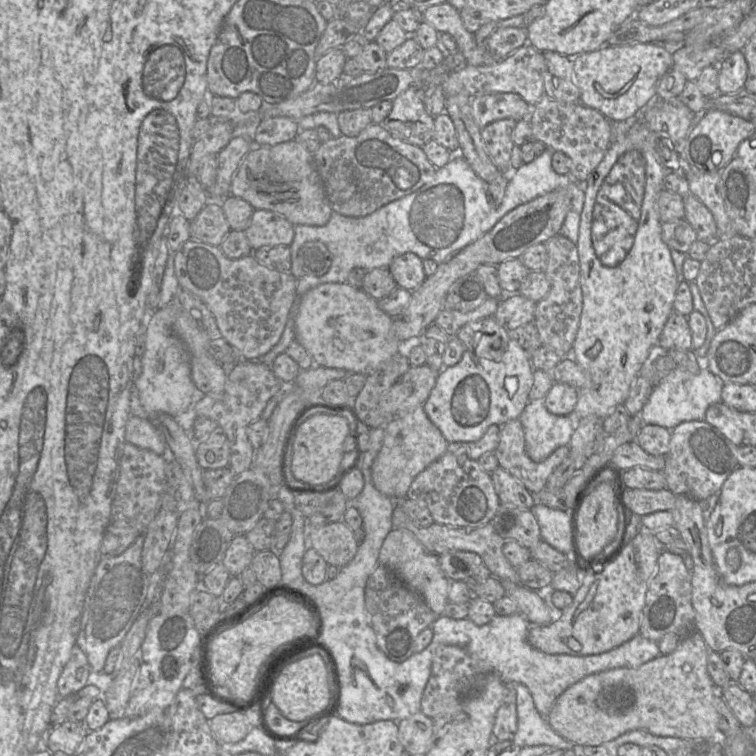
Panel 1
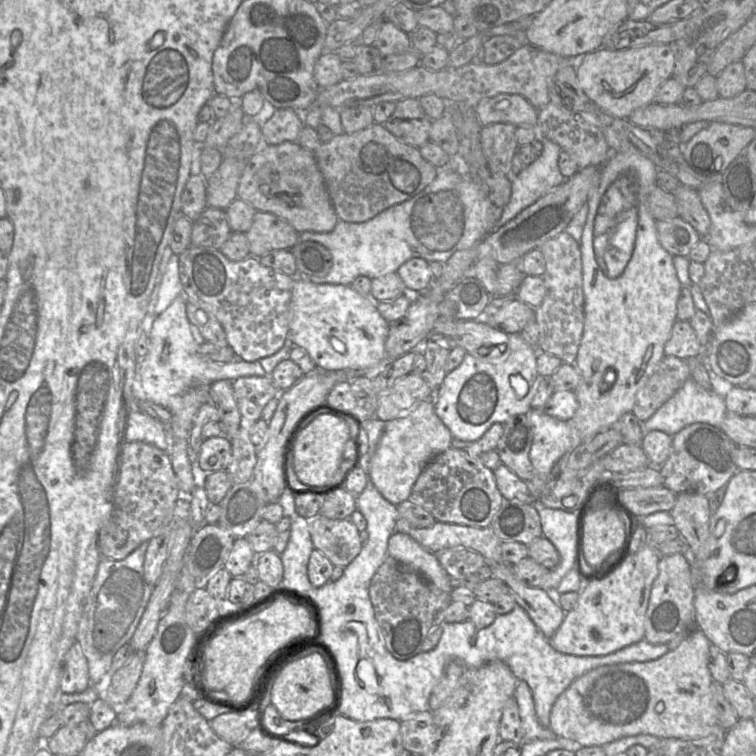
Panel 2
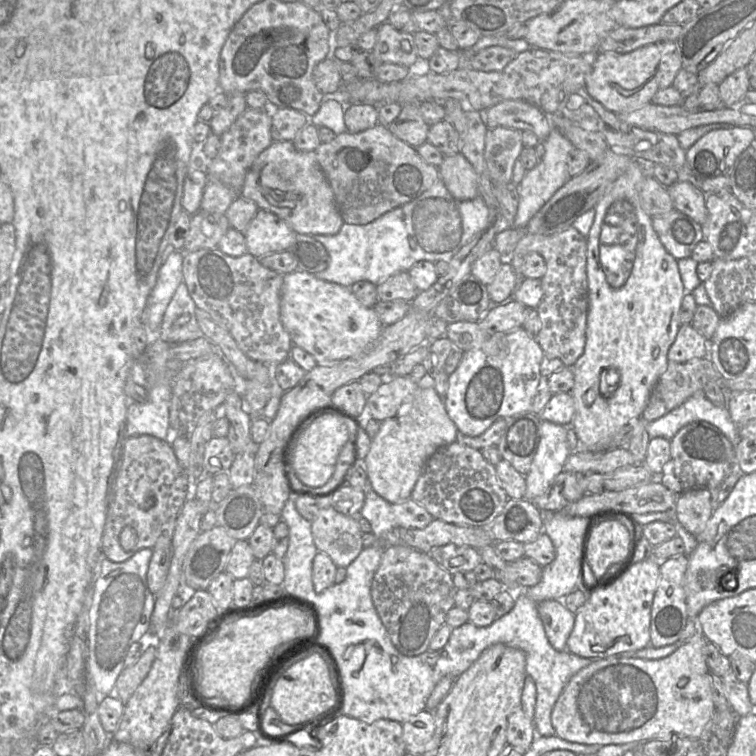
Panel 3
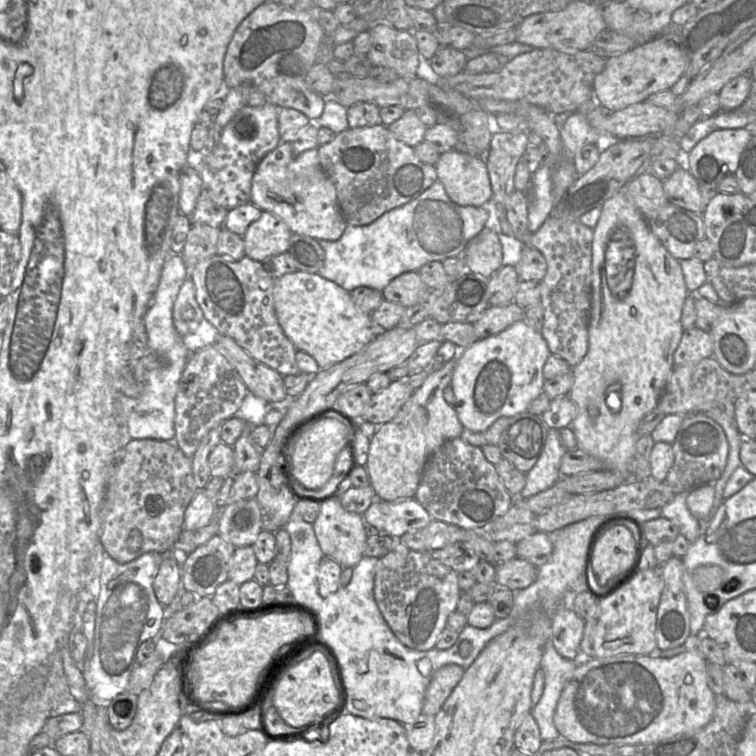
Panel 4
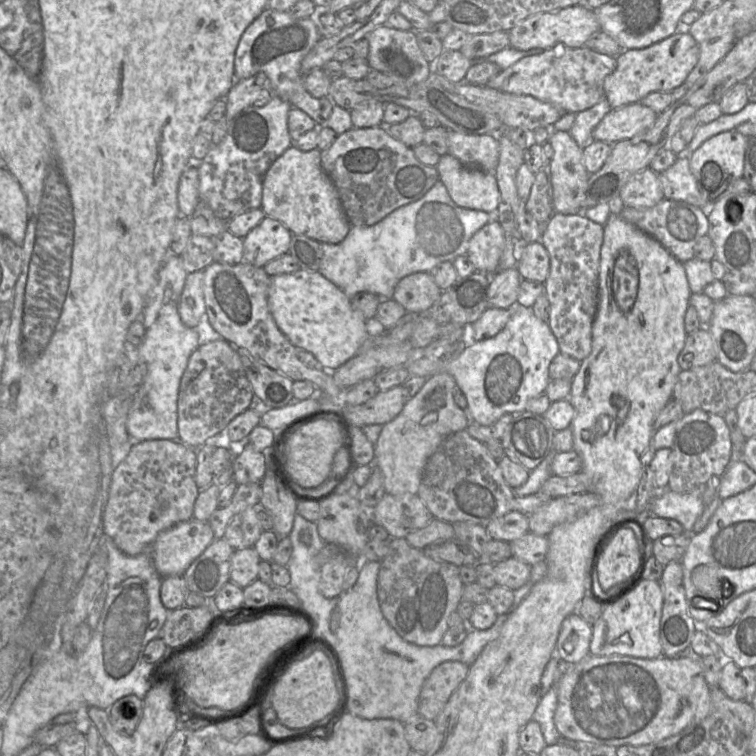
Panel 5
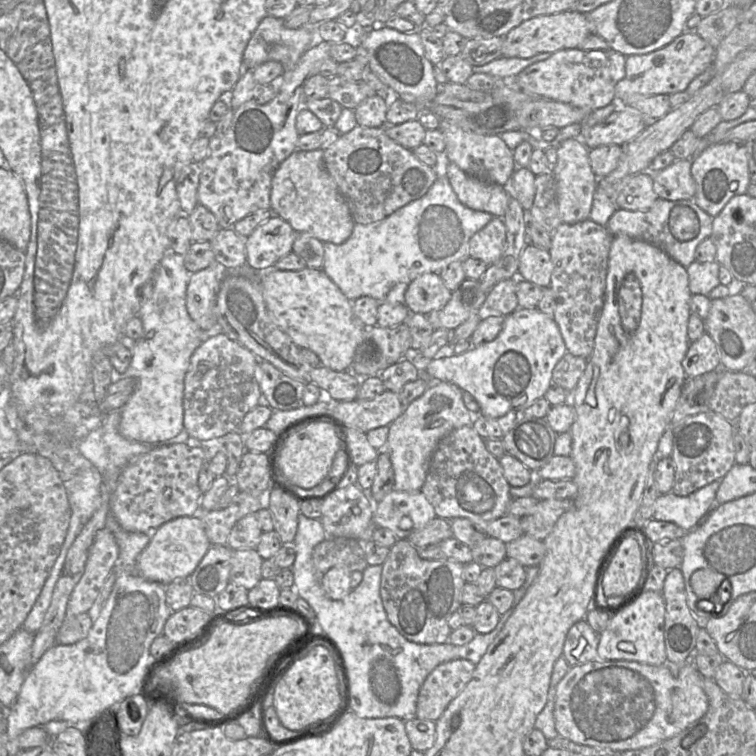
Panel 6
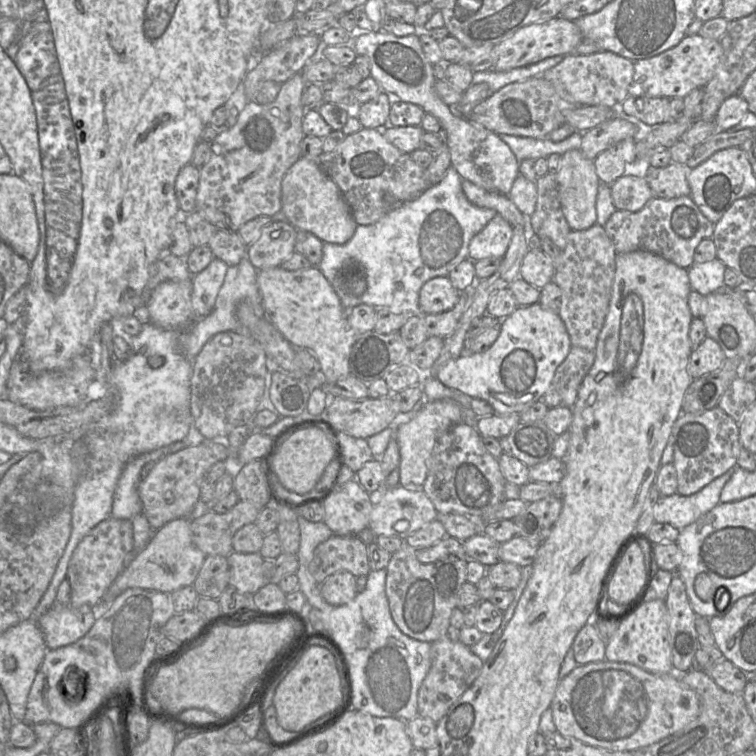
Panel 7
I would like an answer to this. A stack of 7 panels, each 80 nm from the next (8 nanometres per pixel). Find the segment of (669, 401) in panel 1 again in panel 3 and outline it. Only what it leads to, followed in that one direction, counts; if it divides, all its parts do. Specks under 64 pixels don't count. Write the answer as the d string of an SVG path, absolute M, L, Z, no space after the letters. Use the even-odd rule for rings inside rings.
M703 391L696 392L680 406L647 423L646 431L650 439L662 437L671 440L682 427L694 421L705 421L721 430L736 453L736 446L741 441L738 426L732 421L728 408L715 406Z

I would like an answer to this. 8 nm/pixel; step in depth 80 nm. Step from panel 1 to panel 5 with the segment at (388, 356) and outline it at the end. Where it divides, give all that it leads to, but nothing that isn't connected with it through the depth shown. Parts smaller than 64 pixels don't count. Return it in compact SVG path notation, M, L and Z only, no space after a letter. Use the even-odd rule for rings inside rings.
M299 269L273 276L269 309L287 339L296 347L310 352L321 368L334 371L354 357L368 337L366 319L356 311L348 297L319 271Z

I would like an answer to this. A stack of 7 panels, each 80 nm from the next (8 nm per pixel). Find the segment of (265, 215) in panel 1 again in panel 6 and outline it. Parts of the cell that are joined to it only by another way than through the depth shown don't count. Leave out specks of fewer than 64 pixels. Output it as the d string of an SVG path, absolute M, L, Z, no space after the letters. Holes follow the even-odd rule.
M272 215L245 239L247 266L258 273L274 269L275 264L280 259L292 252L296 233L304 232L295 232L288 222L277 215Z

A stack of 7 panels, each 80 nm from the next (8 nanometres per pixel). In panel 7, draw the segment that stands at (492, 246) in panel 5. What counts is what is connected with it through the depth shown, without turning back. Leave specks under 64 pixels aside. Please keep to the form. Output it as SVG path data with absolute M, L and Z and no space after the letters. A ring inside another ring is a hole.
M497 214L472 238L468 247L468 258L472 261L502 259L509 247L512 234L513 226Z

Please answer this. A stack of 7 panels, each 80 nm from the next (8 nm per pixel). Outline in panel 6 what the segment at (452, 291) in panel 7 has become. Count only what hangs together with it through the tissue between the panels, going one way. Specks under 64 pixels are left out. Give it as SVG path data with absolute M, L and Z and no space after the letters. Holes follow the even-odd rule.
M426 273L414 279L405 292L405 305L412 314L429 315L443 308L451 298L437 273Z

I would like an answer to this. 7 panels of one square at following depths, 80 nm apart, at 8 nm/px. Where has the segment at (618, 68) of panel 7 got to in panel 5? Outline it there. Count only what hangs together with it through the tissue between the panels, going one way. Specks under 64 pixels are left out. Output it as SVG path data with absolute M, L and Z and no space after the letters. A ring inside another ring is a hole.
M558 45L542 53L521 58L492 77L486 87L516 95L530 95L551 103L566 113L577 114L591 108L604 98L604 80L616 69L616 57L586 47Z

